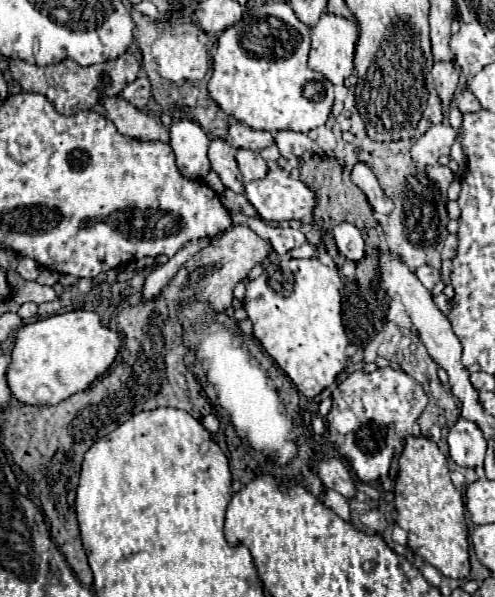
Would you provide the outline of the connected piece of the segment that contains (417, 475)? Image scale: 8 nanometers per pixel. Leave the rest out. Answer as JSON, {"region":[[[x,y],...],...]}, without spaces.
{"region":[[[409,435],[403,443],[403,451],[399,457],[399,473],[395,479],[395,509],[397,509],[397,525],[407,531],[407,545],[417,555],[423,557],[425,563],[437,567],[445,577],[451,579],[467,579],[469,575],[469,543],[467,543],[467,523],[465,523],[465,507],[459,489],[451,483],[451,471],[447,467],[447,457],[439,451],[437,443],[419,435]]]}

